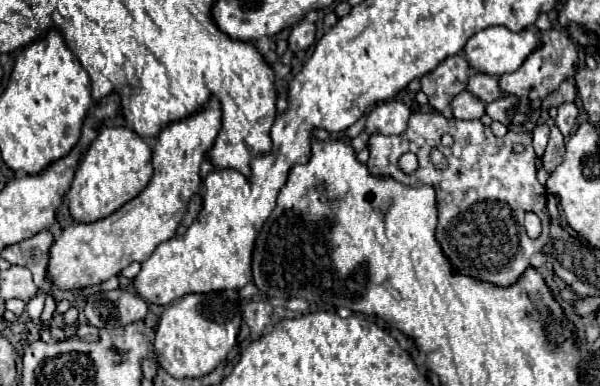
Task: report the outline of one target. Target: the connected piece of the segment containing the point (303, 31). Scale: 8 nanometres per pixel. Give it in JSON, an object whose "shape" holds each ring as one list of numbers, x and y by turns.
{"shape":[[301,20,299,24,293,26,287,42,289,42,289,50,293,50,293,52,309,48,315,42,315,24]]}

